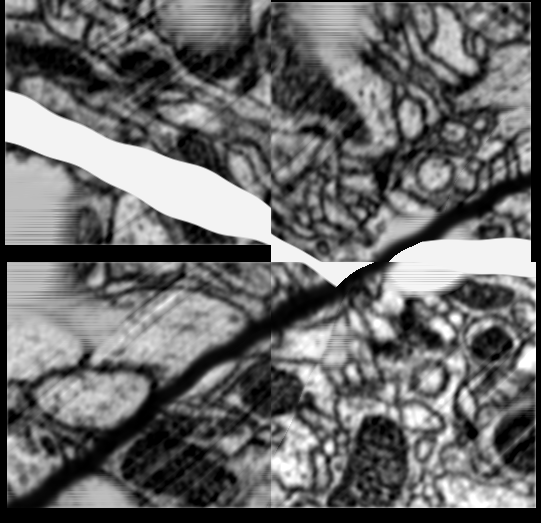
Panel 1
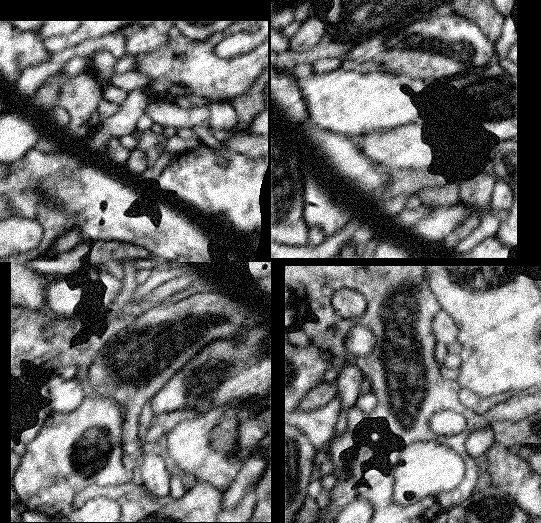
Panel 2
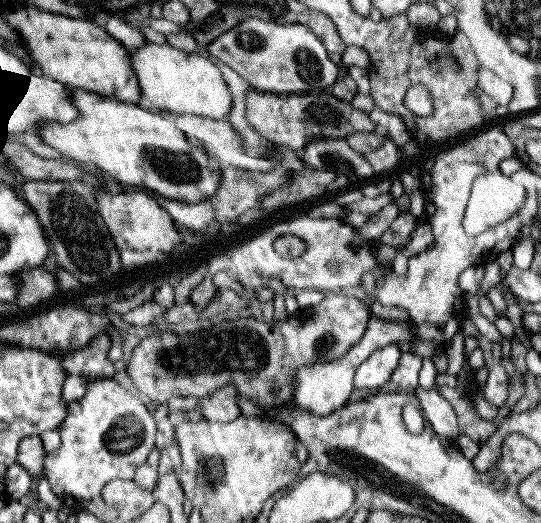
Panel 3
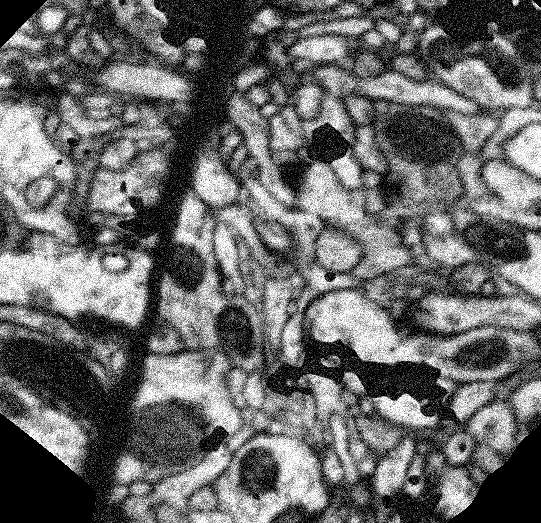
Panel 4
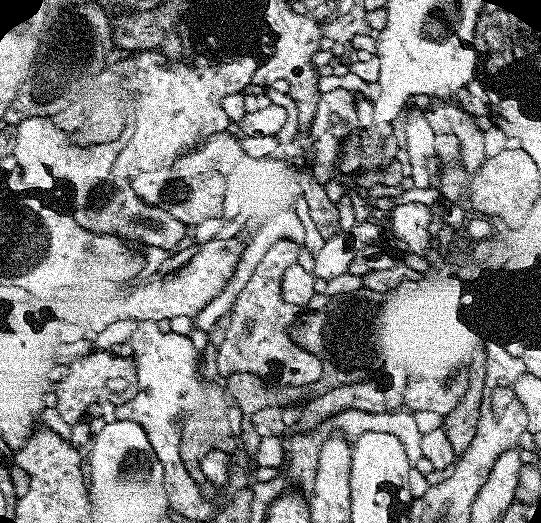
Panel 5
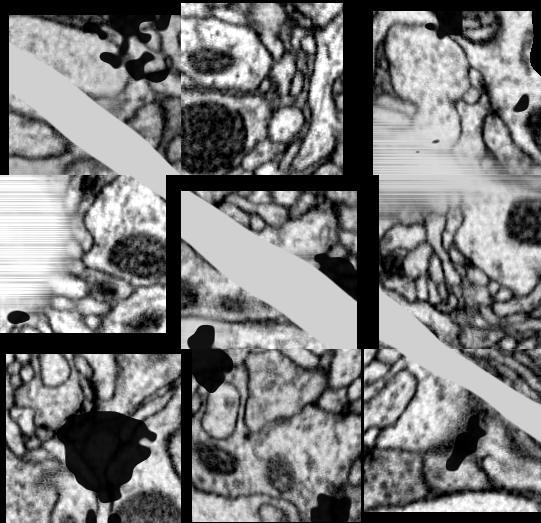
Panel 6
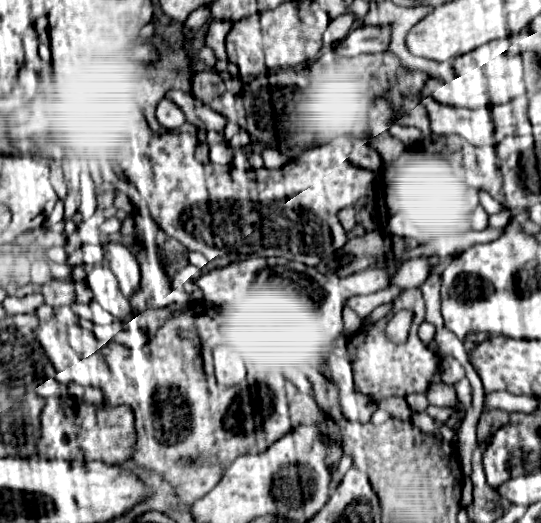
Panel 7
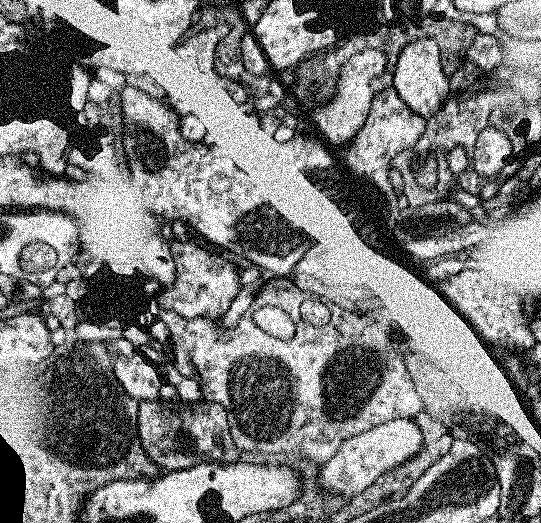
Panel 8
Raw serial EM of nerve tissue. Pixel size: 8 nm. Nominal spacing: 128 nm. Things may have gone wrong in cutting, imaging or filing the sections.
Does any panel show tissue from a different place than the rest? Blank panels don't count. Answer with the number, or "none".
none

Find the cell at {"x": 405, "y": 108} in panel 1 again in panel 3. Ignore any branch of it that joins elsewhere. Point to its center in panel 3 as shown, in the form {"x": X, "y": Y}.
{"x": 377, "y": 372}

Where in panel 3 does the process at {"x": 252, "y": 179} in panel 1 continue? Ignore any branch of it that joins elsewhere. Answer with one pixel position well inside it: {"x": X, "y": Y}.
{"x": 70, "y": 215}

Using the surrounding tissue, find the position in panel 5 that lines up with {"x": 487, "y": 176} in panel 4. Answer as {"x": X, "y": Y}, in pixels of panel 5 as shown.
{"x": 339, "y": 400}

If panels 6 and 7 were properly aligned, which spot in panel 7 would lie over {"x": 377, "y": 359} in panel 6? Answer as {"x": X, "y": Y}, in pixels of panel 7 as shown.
{"x": 96, "y": 305}

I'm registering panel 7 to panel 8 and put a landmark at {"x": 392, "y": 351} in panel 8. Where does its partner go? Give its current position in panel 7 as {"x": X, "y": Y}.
{"x": 301, "y": 379}

